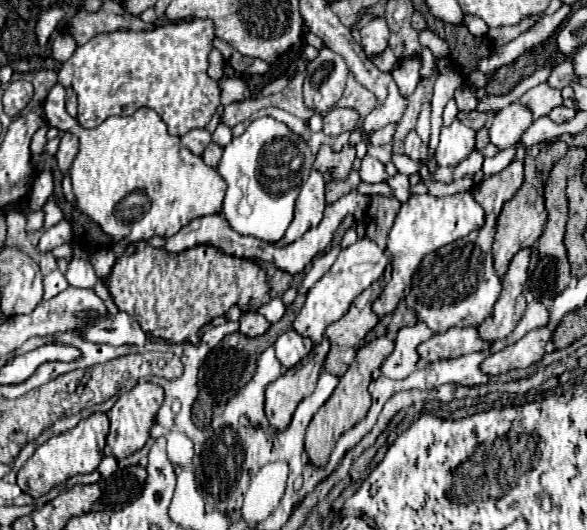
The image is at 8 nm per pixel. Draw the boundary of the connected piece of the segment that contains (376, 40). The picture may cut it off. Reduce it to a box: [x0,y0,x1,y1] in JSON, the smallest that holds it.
[360,18,388,58]

